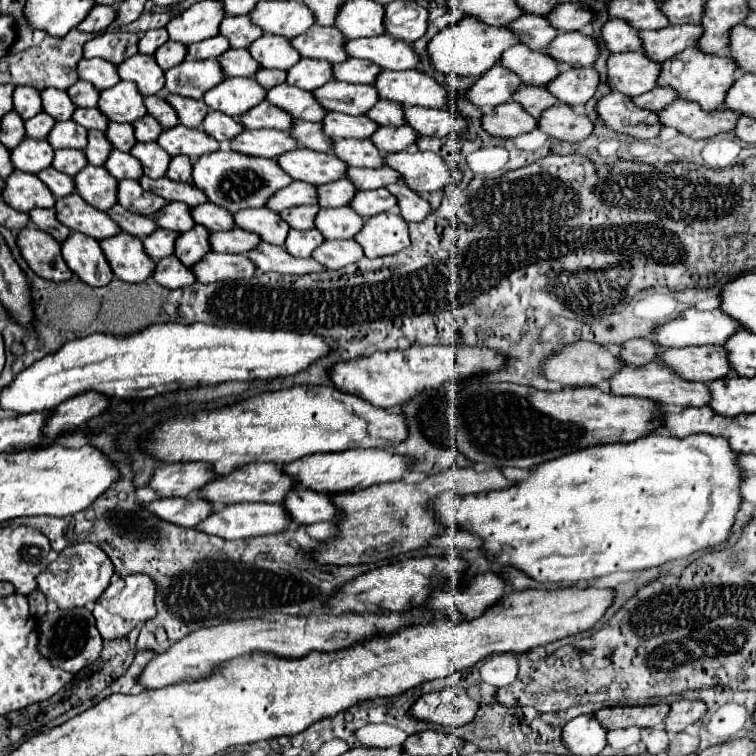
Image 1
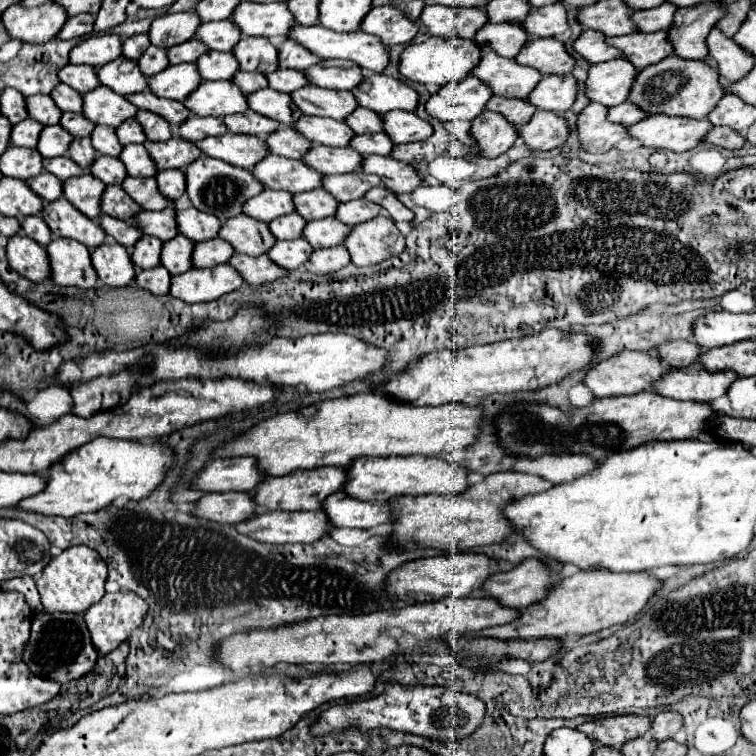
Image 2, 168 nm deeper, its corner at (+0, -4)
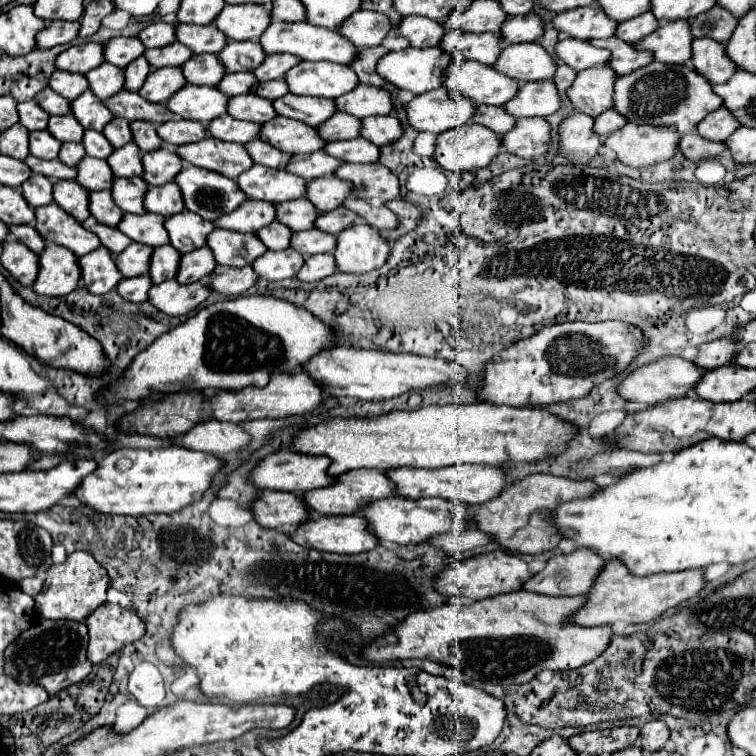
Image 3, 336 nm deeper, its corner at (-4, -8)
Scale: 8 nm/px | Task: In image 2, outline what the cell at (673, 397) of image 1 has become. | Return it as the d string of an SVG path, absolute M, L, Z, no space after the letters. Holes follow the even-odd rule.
M700 363L688 365L684 369L674 369L666 373L656 385L654 391L672 397L672 399L692 399L692 401L714 401L722 397L728 387L738 379L730 369L720 373L710 373Z

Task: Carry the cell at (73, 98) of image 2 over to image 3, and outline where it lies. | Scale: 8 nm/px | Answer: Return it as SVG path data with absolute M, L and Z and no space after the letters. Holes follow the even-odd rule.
M50 87L44 89L42 93L38 93L36 101L38 101L38 105L40 105L42 109L46 109L50 115L68 115L68 113L72 113L72 111L70 111L70 101L64 99L64 97L60 97L60 95L58 95L56 91L52 91Z

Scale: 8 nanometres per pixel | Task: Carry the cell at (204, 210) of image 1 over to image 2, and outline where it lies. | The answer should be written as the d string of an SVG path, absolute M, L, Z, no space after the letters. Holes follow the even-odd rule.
M190 207L186 211L176 213L176 227L178 227L180 235L198 243L198 241L214 239L220 229L220 221L218 221L218 217L212 217L208 213L200 213L198 209Z

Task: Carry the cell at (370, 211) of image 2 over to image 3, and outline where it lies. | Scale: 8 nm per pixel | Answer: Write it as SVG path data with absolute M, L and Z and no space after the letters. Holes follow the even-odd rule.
M338 207L334 211L328 211L328 213L322 213L318 219L316 219L316 227L320 231L326 231L326 233L340 233L344 229L348 229L348 225L352 225L356 219L356 213L352 213L350 209L344 209L344 207Z

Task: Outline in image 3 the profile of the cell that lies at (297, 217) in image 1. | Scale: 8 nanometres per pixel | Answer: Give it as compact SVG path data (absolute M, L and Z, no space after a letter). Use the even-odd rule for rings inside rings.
M274 221L272 225L256 231L256 235L262 239L262 243L272 249L272 251L280 251L286 249L290 245L292 239L292 231L286 225L280 225L278 221Z

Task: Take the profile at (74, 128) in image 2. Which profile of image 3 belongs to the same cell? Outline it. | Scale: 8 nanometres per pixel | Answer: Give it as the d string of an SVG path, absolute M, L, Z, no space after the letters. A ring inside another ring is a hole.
M62 115L62 117L50 117L48 131L58 139L58 141L74 141L80 143L84 137L84 127L76 121L72 115Z

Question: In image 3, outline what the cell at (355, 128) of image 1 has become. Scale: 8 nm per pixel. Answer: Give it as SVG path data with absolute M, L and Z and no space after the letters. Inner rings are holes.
M276 117L264 123L260 139L292 155L314 153L314 151L324 149L326 145L326 141L320 137L320 131L316 127L310 127L310 125L304 125L300 121L292 121L286 117Z

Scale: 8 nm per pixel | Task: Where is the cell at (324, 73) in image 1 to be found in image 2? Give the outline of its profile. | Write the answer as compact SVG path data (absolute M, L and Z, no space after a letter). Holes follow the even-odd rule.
M276 69L274 73L268 73L266 79L268 79L268 87L280 93L292 93L294 89L300 89L308 83L308 79L296 69L288 69L288 71Z

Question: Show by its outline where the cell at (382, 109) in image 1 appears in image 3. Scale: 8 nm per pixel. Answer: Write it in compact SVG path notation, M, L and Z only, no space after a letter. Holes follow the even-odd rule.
M334 113L324 125L318 127L320 135L326 141L338 141L338 139L356 139L360 135L360 119L348 117L348 113Z

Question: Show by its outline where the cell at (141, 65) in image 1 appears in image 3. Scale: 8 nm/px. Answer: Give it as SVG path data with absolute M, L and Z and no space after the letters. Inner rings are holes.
M102 63L100 67L86 73L86 79L90 83L90 89L100 99L114 97L114 93L120 93L124 89L124 71L116 69L116 65Z

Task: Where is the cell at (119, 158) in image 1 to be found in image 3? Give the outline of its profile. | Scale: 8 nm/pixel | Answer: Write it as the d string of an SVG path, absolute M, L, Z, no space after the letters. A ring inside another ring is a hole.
M84 157L84 161L80 161L76 169L78 169L76 181L84 185L88 191L112 189L112 181L114 181L112 169L108 169L108 163L104 159Z

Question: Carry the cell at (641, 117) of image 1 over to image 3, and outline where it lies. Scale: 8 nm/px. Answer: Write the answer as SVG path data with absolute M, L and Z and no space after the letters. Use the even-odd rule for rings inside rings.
M584 113L570 115L560 125L560 155L574 165L590 163L602 147L600 135L592 129L594 117Z

